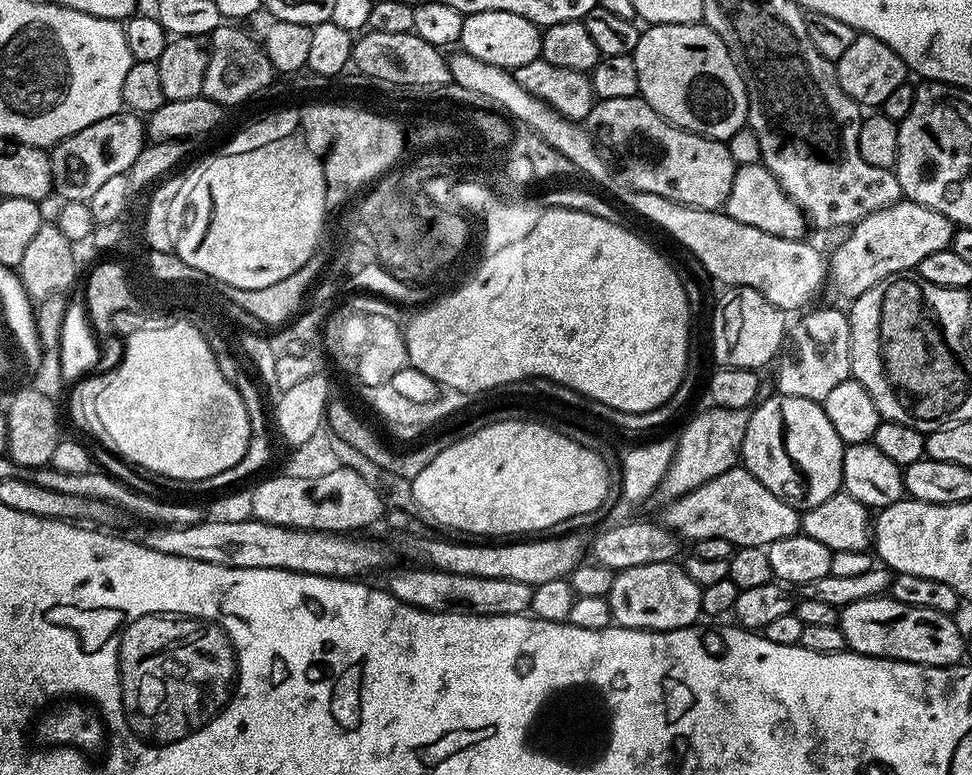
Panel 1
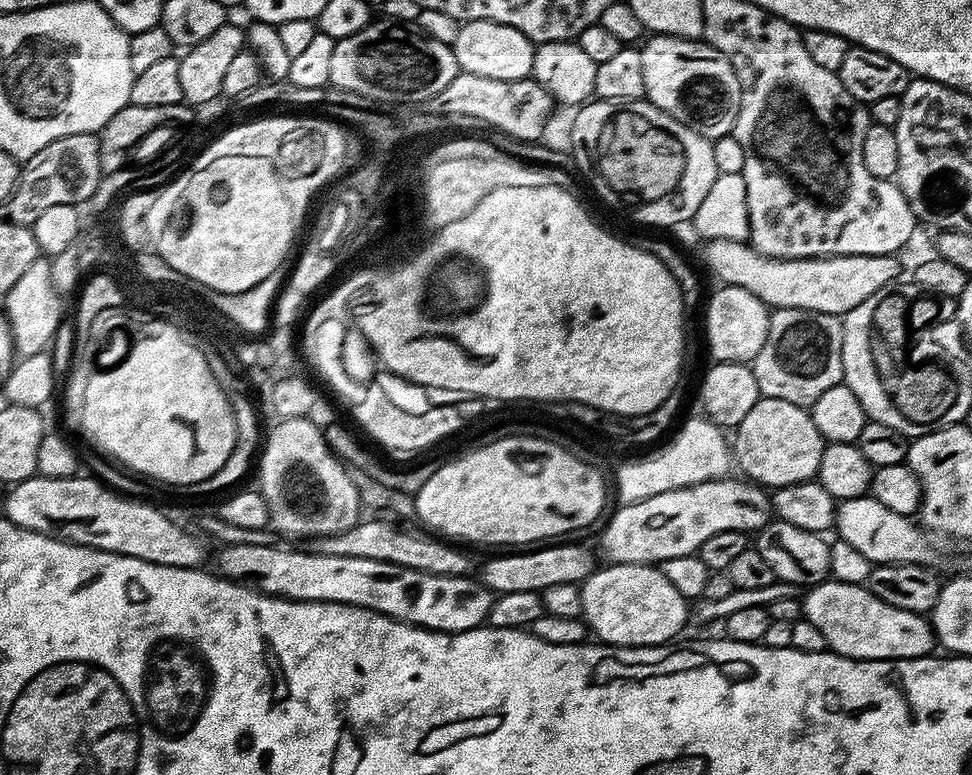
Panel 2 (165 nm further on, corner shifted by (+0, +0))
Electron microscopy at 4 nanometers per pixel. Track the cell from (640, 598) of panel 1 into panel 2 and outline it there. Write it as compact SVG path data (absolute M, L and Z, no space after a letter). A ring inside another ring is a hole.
M605 563L603 566L597 567L595 572L592 572L580 584L580 593L582 594L582 617L585 624L588 625L588 631L599 643L612 644L615 648L654 648L664 646L667 640L675 641L680 631L684 628L684 623L689 623L690 620L690 604L685 600L682 594L678 594L678 589L666 579L663 567L655 564L610 564Z

